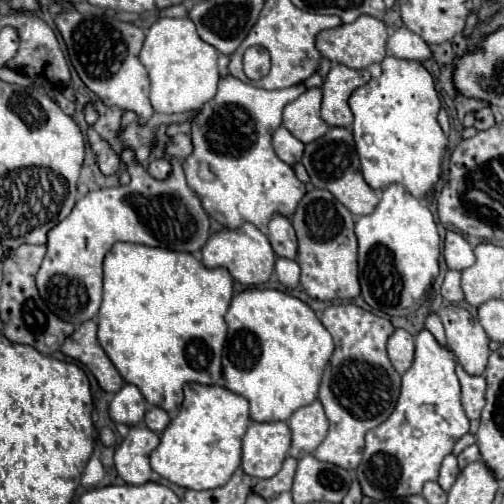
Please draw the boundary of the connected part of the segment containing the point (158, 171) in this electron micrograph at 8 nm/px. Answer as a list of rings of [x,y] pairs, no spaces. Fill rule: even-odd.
[[[159,158],[159,160],[153,160],[147,170],[149,170],[149,174],[153,178],[163,180],[163,178],[167,178],[171,174],[171,162],[167,158]]]

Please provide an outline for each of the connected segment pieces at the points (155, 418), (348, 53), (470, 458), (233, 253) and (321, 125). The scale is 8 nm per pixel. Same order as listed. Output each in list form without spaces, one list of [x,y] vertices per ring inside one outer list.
[[[149,408],[149,412],[147,412],[147,416],[145,416],[145,426],[147,428],[151,428],[153,432],[163,432],[165,430],[165,426],[169,424],[169,414],[163,410],[163,408]]]
[[[359,16],[351,24],[341,24],[339,28],[321,32],[317,36],[317,48],[331,62],[339,62],[339,64],[359,70],[359,68],[367,68],[373,62],[381,62],[385,58],[387,38],[389,34],[387,34],[387,26],[383,20],[373,18],[373,16]]]
[[[473,444],[473,446],[469,446],[469,448],[465,448],[459,456],[459,464],[465,464],[465,462],[475,462],[475,460],[481,460],[481,454],[479,454],[479,448],[477,448],[477,444]]]
[[[243,224],[239,230],[221,230],[209,238],[209,242],[201,250],[203,254],[203,264],[207,268],[217,268],[223,266],[229,270],[229,274],[245,284],[245,286],[257,286],[263,284],[271,278],[275,270],[275,254],[273,248],[267,240],[267,236],[257,230],[253,224]]]
[[[309,88],[297,100],[285,106],[283,110],[283,126],[303,144],[317,140],[323,136],[329,126],[319,116],[321,108],[321,90]]]

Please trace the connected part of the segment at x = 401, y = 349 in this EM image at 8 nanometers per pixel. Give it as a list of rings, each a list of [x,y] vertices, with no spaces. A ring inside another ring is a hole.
[[[395,330],[393,336],[387,342],[387,352],[389,352],[389,360],[395,366],[395,370],[399,374],[403,374],[413,360],[413,352],[415,352],[415,340],[407,330]]]

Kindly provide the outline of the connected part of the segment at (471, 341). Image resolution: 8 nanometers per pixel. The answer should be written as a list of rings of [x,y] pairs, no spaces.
[[[455,304],[443,306],[437,314],[445,326],[447,346],[453,350],[455,358],[465,368],[465,372],[467,374],[483,374],[483,370],[487,366],[487,358],[489,358],[489,336],[483,332],[483,326],[479,324],[479,320],[473,318],[465,308],[455,306]]]

